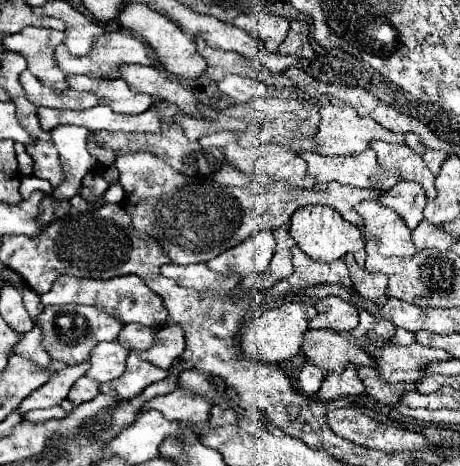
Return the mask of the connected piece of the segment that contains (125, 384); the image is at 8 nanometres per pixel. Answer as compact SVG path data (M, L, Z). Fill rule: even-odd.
M130 351L128 361L126 361L126 371L110 383L102 383L100 391L114 395L118 399L132 399L140 395L150 383L166 379L168 375L166 369L154 367L150 361L142 359L140 355L142 351Z

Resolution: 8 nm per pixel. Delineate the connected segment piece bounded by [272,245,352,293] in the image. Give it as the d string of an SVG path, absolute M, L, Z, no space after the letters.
M292 247L292 263L294 263L294 273L280 283L272 287L274 293L286 293L288 289L300 289L306 285L318 285L318 283L340 283L350 287L350 275L348 275L348 265L344 259L332 261L332 263L320 263L314 259L308 259L300 247Z

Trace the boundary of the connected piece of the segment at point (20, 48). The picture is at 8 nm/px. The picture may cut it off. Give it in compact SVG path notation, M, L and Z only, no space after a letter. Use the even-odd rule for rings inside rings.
M26 27L20 33L6 35L2 45L8 51L20 53L28 61L28 69L42 83L54 89L68 89L68 77L60 71L54 59L54 47L64 43L64 31L42 29L42 27Z

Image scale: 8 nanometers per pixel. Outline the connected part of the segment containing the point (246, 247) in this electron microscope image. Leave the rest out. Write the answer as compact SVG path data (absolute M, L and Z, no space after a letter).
M264 227L236 247L226 249L218 257L210 259L208 267L220 273L238 273L240 277L264 273L274 255L274 245L272 227Z

